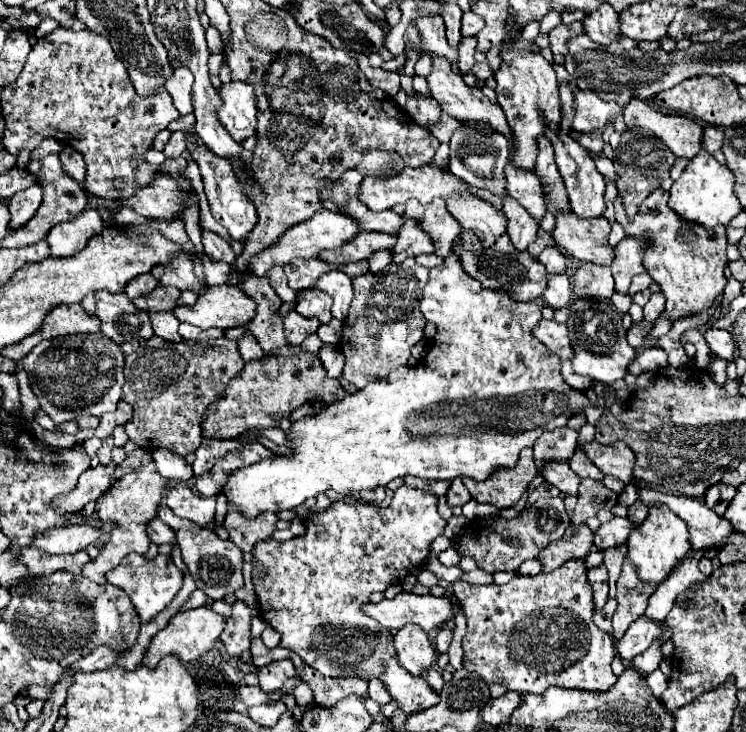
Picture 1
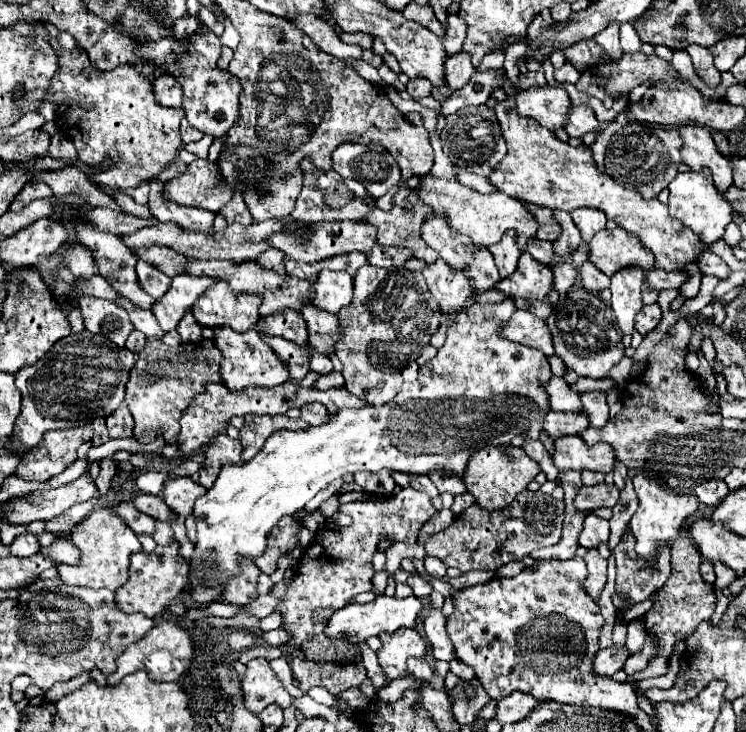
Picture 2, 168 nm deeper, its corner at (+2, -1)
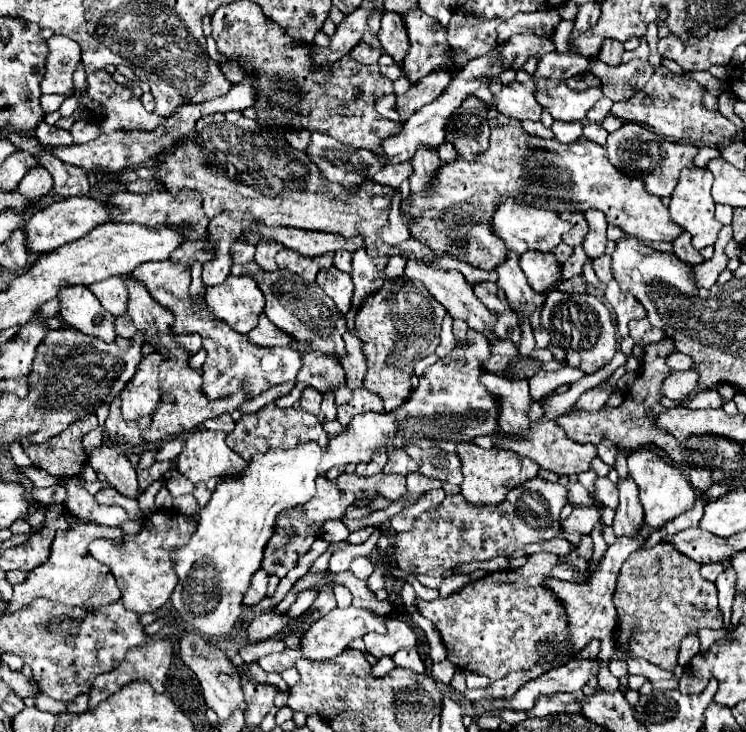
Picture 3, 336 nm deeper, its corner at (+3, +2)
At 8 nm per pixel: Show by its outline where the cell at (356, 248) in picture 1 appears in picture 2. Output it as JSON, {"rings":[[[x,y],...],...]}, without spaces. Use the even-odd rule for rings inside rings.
{"rings":[[[332,221],[332,223],[312,223],[314,239],[294,239],[294,235],[270,235],[270,247],[284,251],[294,261],[316,263],[326,257],[334,257],[340,253],[370,253],[372,245],[376,245],[376,229],[368,223],[354,223],[354,221]]]}

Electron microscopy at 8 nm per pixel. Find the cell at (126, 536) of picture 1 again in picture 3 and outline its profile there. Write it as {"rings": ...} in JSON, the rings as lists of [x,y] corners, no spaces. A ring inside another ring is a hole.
{"rings":[[[79,522],[67,532],[57,532],[47,562],[33,568],[27,574],[25,582],[13,586],[13,598],[9,602],[9,612],[17,612],[23,606],[31,604],[35,596],[47,596],[51,600],[59,600],[69,606],[85,606],[85,608],[99,608],[99,606],[119,600],[121,592],[115,584],[115,576],[111,574],[107,566],[103,566],[89,554],[89,544],[97,538],[105,538],[105,540],[111,540],[115,548],[123,548],[125,546],[123,536],[125,532],[121,528],[101,526],[93,522]]]}

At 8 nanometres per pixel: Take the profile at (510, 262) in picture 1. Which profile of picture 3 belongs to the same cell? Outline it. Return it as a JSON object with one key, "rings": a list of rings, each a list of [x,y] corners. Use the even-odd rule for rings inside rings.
{"rings":[[[525,252],[519,258],[519,264],[535,292],[545,292],[561,280],[561,266],[549,252]]]}

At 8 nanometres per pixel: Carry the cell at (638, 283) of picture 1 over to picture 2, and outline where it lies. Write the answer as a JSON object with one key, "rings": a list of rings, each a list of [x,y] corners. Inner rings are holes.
{"rings":[[[652,271],[648,273],[648,277],[644,279],[644,285],[652,287],[652,289],[680,289],[680,285],[684,285],[690,279],[690,273],[686,271]]]}

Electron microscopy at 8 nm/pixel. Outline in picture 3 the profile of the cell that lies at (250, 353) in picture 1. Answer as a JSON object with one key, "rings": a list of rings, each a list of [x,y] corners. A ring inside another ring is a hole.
{"rings":[[[171,260],[163,262],[145,262],[133,270],[133,276],[139,278],[149,294],[155,298],[157,290],[157,302],[167,306],[175,314],[173,330],[177,334],[201,334],[203,348],[207,350],[207,360],[203,364],[203,392],[209,398],[225,398],[241,388],[245,388],[251,396],[257,396],[265,392],[267,388],[283,382],[295,382],[297,368],[301,368],[301,356],[293,348],[265,348],[251,344],[245,334],[237,334],[229,324],[223,320],[215,320],[213,312],[209,312],[201,302],[193,304],[189,298],[189,284],[191,274],[185,264],[175,264]],[[159,288],[171,288],[169,292],[159,292]]]}

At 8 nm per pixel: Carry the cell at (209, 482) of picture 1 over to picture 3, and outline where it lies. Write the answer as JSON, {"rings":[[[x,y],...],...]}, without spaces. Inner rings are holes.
{"rings":[[[199,430],[191,434],[179,454],[177,470],[193,484],[199,484],[225,476],[233,468],[243,468],[245,460],[225,444],[225,438],[227,434],[223,430]]]}

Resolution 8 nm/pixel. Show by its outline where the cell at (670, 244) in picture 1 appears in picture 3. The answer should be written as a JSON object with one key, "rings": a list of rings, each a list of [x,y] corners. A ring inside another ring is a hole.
{"rings":[[[503,118],[503,122],[499,122],[491,130],[491,148],[477,156],[475,162],[459,158],[453,164],[443,164],[441,176],[437,176],[437,188],[433,188],[433,192],[421,192],[421,196],[411,194],[411,198],[403,202],[403,208],[415,218],[415,224],[411,226],[411,234],[415,238],[429,244],[437,252],[449,252],[459,260],[491,272],[501,262],[501,256],[505,256],[507,252],[505,244],[501,244],[501,240],[497,240],[493,232],[489,232],[489,216],[493,214],[497,196],[517,196],[519,200],[525,200],[527,204],[537,204],[539,208],[547,208],[553,204],[553,212],[585,212],[589,208],[597,208],[607,216],[609,224],[619,226],[629,236],[637,236],[649,242],[673,242],[683,232],[669,218],[667,206],[663,206],[661,198],[645,190],[643,180],[629,178],[607,162],[607,150],[603,146],[583,136],[575,144],[561,144],[559,140],[543,140],[537,136],[529,136],[523,130],[521,122],[513,118]]]}

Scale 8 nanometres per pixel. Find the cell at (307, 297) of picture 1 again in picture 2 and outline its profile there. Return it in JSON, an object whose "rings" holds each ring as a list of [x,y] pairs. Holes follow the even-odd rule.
{"rings":[[[304,307],[302,317],[308,327],[308,345],[320,355],[332,355],[334,343],[342,339],[342,329],[338,327],[338,317],[330,315],[318,307]]]}

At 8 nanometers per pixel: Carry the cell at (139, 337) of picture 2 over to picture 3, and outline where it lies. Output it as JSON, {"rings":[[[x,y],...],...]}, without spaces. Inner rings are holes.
{"rings":[[[127,314],[117,316],[117,336],[123,336],[123,338],[133,338],[135,336],[135,324]]]}

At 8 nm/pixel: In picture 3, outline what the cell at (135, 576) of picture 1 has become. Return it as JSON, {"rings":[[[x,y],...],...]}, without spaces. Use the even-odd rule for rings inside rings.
{"rings":[[[159,510],[155,516],[163,516],[163,520],[153,518],[145,524],[141,534],[125,536],[125,550],[121,550],[121,552],[117,552],[111,544],[103,544],[99,550],[97,540],[89,546],[91,554],[95,558],[97,558],[97,554],[101,554],[99,558],[105,560],[105,564],[111,568],[111,572],[117,580],[117,586],[121,590],[123,606],[135,614],[155,612],[171,598],[173,588],[177,586],[175,562],[171,560],[171,552],[175,548],[183,546],[185,542],[189,542],[189,538],[193,536],[193,532],[197,528],[195,520],[185,518],[183,514],[179,514],[175,510]]]}

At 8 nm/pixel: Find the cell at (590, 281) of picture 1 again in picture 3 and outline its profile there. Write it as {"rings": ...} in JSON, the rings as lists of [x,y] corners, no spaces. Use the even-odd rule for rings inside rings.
{"rings":[[[605,254],[605,256],[599,256],[599,258],[593,258],[591,260],[591,266],[593,266],[593,270],[595,270],[595,274],[597,274],[597,278],[601,280],[601,282],[609,282],[613,276],[611,276],[611,272],[609,272],[609,256]]]}

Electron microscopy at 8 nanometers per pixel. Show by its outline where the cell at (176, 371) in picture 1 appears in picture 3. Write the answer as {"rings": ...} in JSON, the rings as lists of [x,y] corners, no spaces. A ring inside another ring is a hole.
{"rings":[[[158,352],[144,356],[135,376],[129,380],[127,388],[123,388],[119,398],[123,416],[127,420],[133,420],[137,416],[149,416],[157,408],[161,398],[158,367],[165,359],[165,356]]]}

